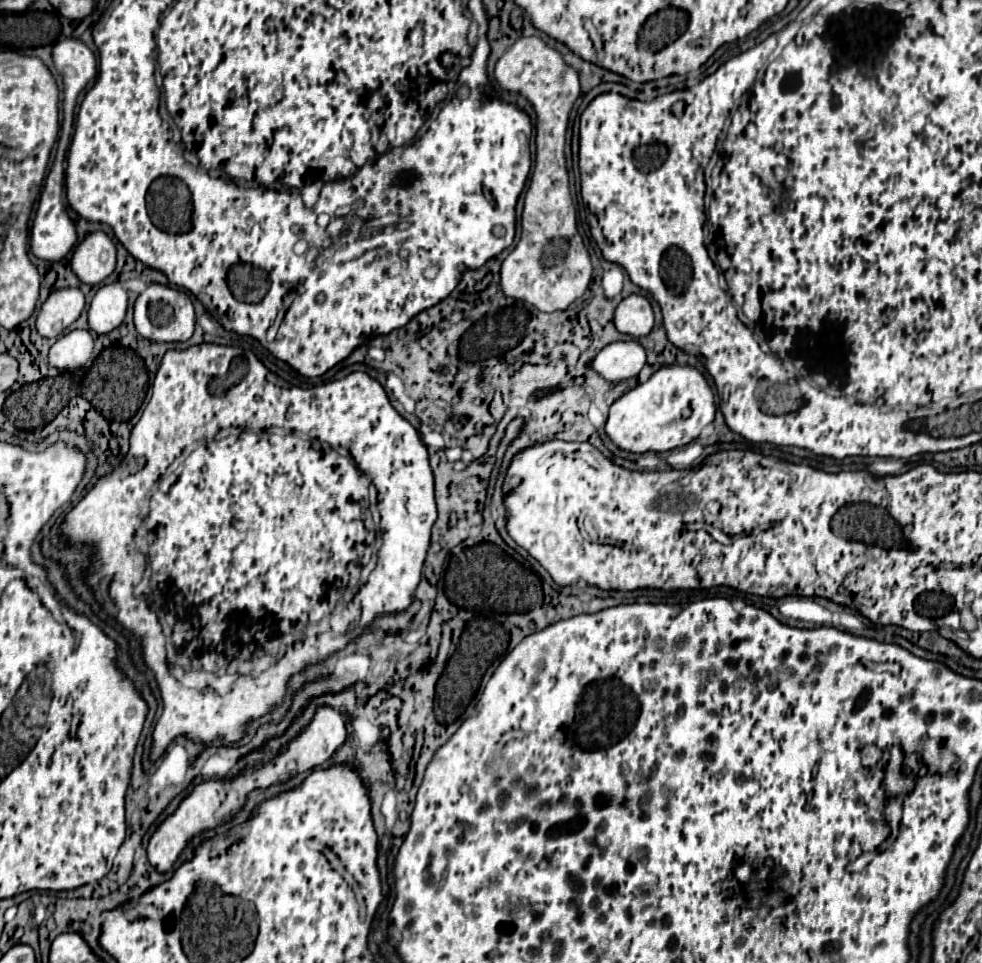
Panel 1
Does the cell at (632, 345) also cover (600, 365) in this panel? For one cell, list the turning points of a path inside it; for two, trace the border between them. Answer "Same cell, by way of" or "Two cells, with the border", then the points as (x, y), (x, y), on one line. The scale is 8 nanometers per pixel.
Same cell, by way of (616, 352)

